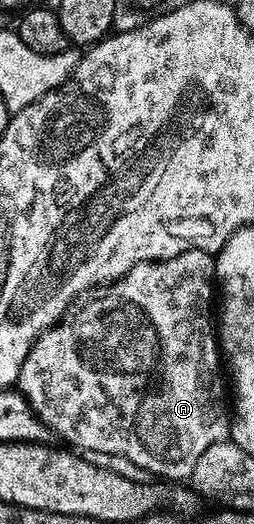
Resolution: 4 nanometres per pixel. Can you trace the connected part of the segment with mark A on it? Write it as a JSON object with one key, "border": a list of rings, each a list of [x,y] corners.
{"border":[[[189,249],[163,261],[142,261],[128,270],[123,277],[109,282],[101,291],[90,295],[95,297],[87,296],[81,304],[71,308],[62,320],[38,336],[36,343],[28,351],[28,359],[24,359],[20,367],[16,388],[55,438],[63,437],[67,441],[63,441],[67,446],[78,451],[96,451],[113,457],[123,457],[136,463],[136,467],[146,469],[155,478],[169,479],[174,483],[189,478],[192,467],[196,467],[196,459],[200,459],[200,455],[204,455],[208,447],[229,438],[232,413],[228,408],[228,385],[224,380],[224,365],[220,360],[220,346],[212,309],[210,313],[210,304],[213,301],[215,304],[216,301],[214,262],[215,258],[202,249]]]}

